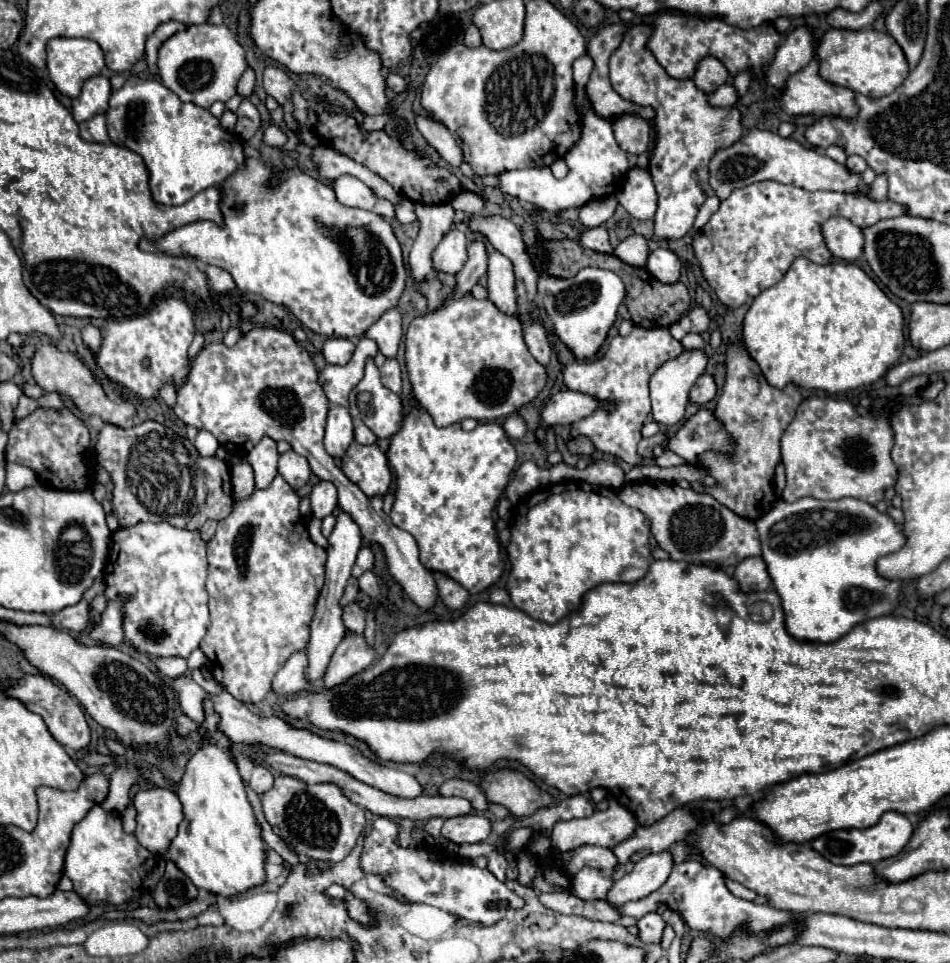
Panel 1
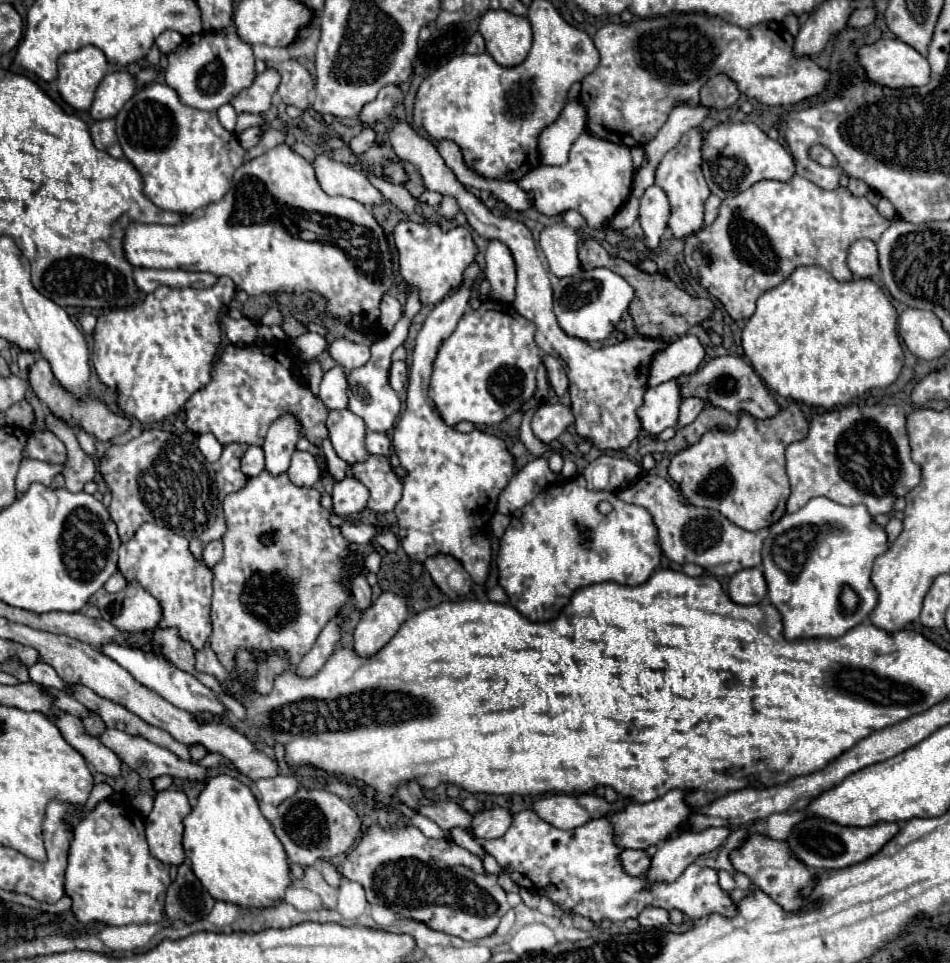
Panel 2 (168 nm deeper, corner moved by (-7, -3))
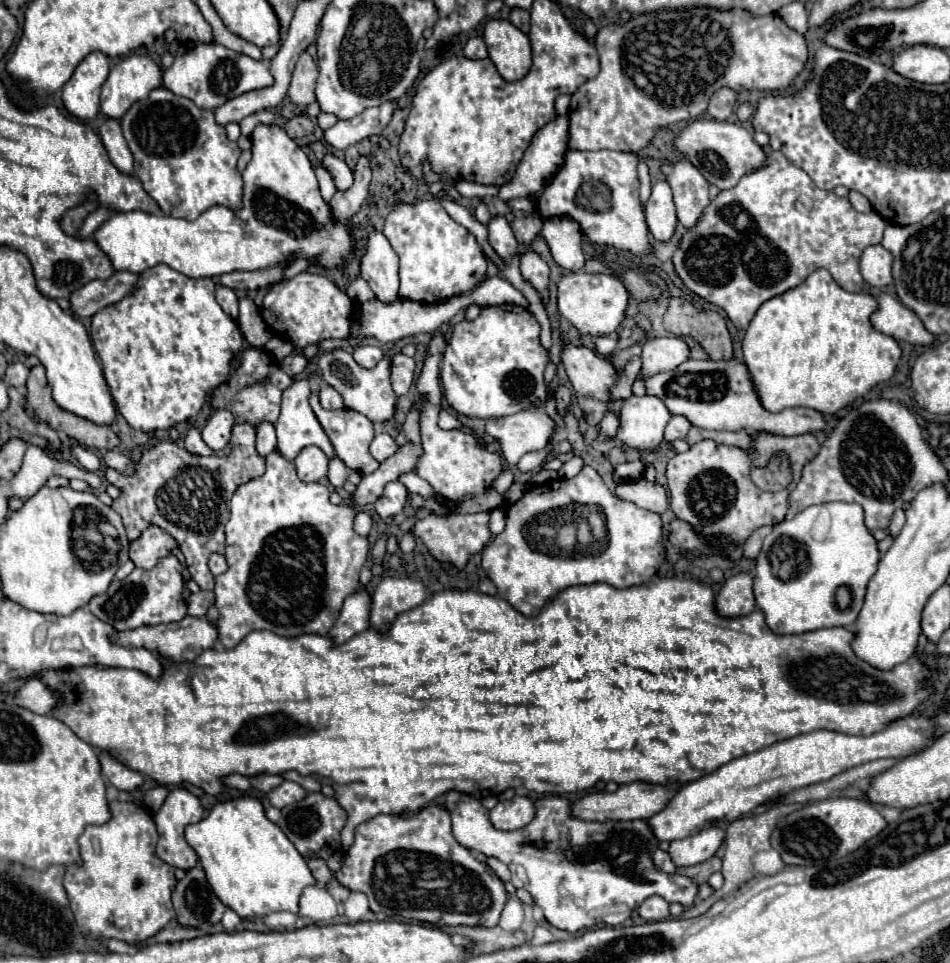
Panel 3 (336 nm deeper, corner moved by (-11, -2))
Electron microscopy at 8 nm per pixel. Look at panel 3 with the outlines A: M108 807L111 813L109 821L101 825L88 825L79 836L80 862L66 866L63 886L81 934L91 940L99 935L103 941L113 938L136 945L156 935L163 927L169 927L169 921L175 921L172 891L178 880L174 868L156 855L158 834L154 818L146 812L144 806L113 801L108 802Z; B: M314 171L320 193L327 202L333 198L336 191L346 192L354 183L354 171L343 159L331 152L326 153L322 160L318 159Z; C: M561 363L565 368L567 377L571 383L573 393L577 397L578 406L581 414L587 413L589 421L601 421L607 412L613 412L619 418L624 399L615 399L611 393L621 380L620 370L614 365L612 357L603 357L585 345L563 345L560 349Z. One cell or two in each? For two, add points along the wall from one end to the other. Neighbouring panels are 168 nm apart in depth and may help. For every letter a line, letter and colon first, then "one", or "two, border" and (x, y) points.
A: one
B: two, border (322, 160), (322, 164), (332, 178), (334, 187), (337, 190)
C: one

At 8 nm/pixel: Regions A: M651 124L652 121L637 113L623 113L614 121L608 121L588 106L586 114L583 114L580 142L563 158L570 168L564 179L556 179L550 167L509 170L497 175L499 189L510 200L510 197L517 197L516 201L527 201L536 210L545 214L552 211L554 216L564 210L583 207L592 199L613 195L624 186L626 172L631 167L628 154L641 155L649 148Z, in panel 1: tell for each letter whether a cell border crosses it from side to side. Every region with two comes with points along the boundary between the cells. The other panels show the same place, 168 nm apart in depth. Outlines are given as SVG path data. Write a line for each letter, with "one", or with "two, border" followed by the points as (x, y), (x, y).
A: two, border (611, 121), (610, 126), (613, 136), (617, 144), (627, 154)

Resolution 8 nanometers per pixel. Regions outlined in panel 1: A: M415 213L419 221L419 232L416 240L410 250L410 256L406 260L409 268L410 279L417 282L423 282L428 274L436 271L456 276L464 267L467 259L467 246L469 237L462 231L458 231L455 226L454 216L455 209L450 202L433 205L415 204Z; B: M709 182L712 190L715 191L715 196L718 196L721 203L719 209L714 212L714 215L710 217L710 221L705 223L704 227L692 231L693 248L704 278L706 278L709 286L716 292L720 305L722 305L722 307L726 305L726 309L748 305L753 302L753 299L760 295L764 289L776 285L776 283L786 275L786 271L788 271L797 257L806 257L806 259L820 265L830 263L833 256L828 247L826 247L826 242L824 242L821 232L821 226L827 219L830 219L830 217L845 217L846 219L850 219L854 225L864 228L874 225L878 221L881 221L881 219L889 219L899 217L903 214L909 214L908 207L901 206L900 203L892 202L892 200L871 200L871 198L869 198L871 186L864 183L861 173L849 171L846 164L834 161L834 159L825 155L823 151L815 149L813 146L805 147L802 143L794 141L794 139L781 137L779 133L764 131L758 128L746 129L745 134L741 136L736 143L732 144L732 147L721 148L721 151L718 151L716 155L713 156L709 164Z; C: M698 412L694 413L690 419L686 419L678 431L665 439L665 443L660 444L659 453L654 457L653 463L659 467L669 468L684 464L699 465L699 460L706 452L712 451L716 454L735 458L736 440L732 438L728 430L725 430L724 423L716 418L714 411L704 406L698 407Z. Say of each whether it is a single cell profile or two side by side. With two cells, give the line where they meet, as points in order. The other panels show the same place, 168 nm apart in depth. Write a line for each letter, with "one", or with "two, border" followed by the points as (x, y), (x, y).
A: two, border (455, 226), (439, 240), (431, 253), (432, 269), (434, 271)
B: two, border (868, 197), (836, 190), (808, 190), (795, 184), (766, 179), (738, 187), (721, 200)
C: two, border (659, 453), (670, 450), (687, 463)

